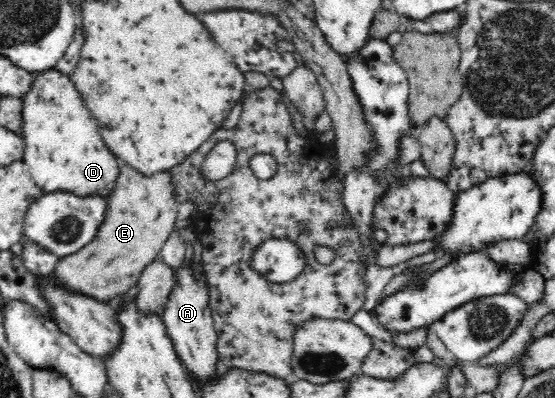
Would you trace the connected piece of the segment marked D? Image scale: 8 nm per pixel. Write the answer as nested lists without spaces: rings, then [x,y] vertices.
[[[55,67],[32,72],[30,90],[20,99],[23,122],[20,135],[24,139],[23,159],[28,174],[32,176],[36,185],[45,192],[71,191],[76,195],[111,194],[121,162],[112,154],[112,151],[109,151],[93,115],[85,108],[84,101],[69,78],[69,74],[60,72]]]

